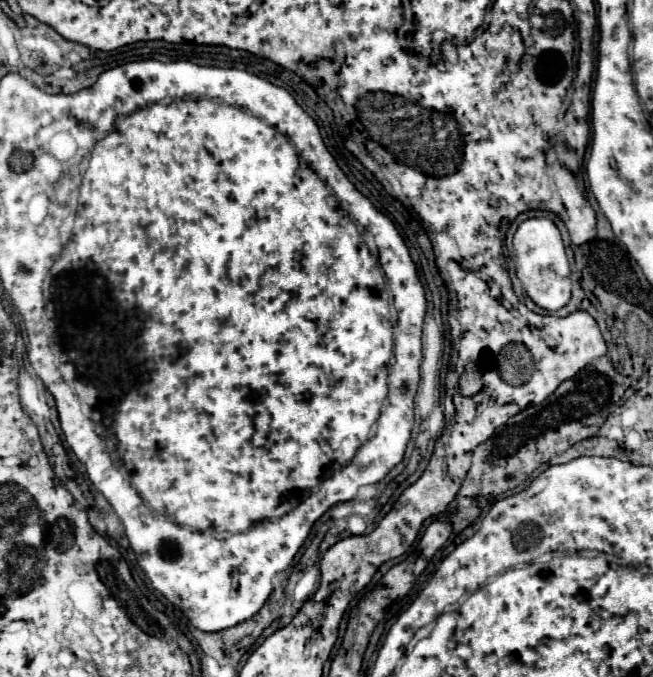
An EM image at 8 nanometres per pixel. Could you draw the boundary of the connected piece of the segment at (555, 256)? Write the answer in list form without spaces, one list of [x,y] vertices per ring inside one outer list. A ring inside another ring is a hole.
[[[532,217],[518,225],[514,235],[514,251],[516,251],[516,275],[522,281],[528,297],[546,311],[562,309],[570,301],[570,263],[566,259],[564,243],[558,227],[544,217]]]

